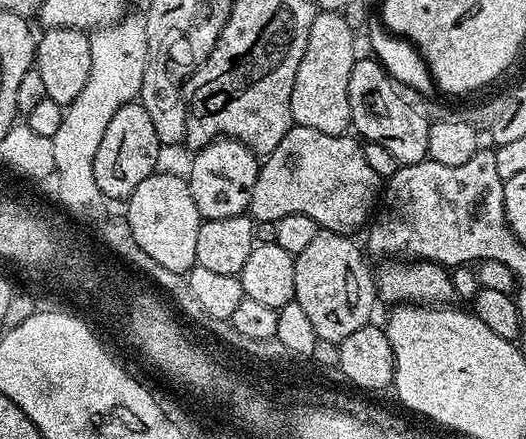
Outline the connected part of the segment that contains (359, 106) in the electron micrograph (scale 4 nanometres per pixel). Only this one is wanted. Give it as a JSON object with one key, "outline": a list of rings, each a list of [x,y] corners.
{"outline":[[[359,57],[351,69],[351,81],[347,81],[347,93],[351,101],[351,117],[353,118],[351,127],[354,132],[365,143],[383,145],[383,149],[388,149],[391,157],[397,159],[398,164],[418,163],[427,157],[427,129],[431,122],[430,116],[425,116],[413,103],[408,103],[401,96],[402,88],[394,82],[392,76],[385,71],[384,65],[373,57]]]}

